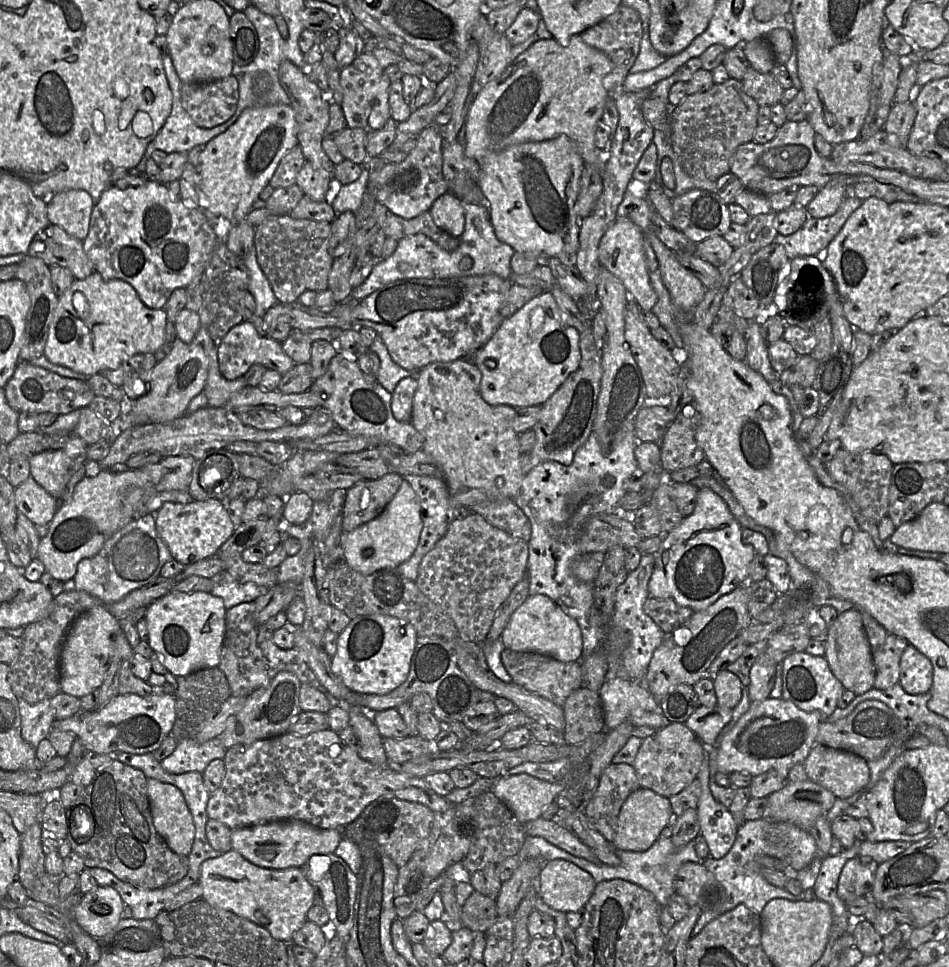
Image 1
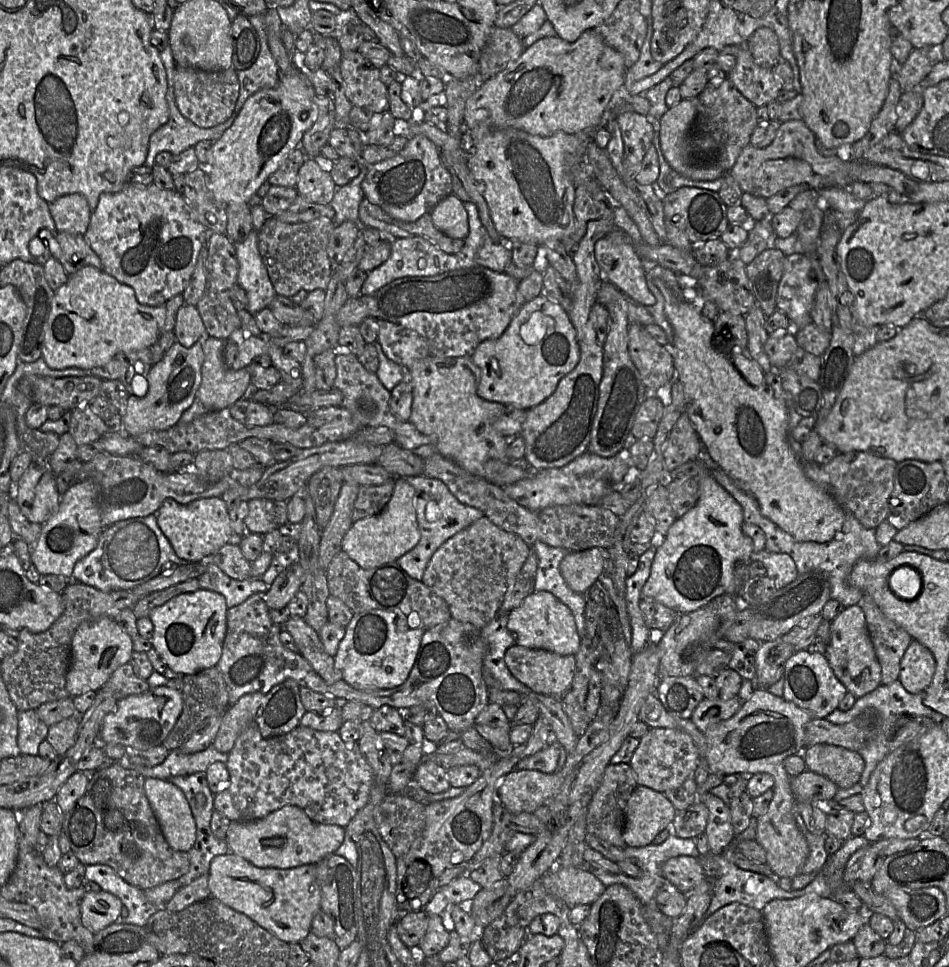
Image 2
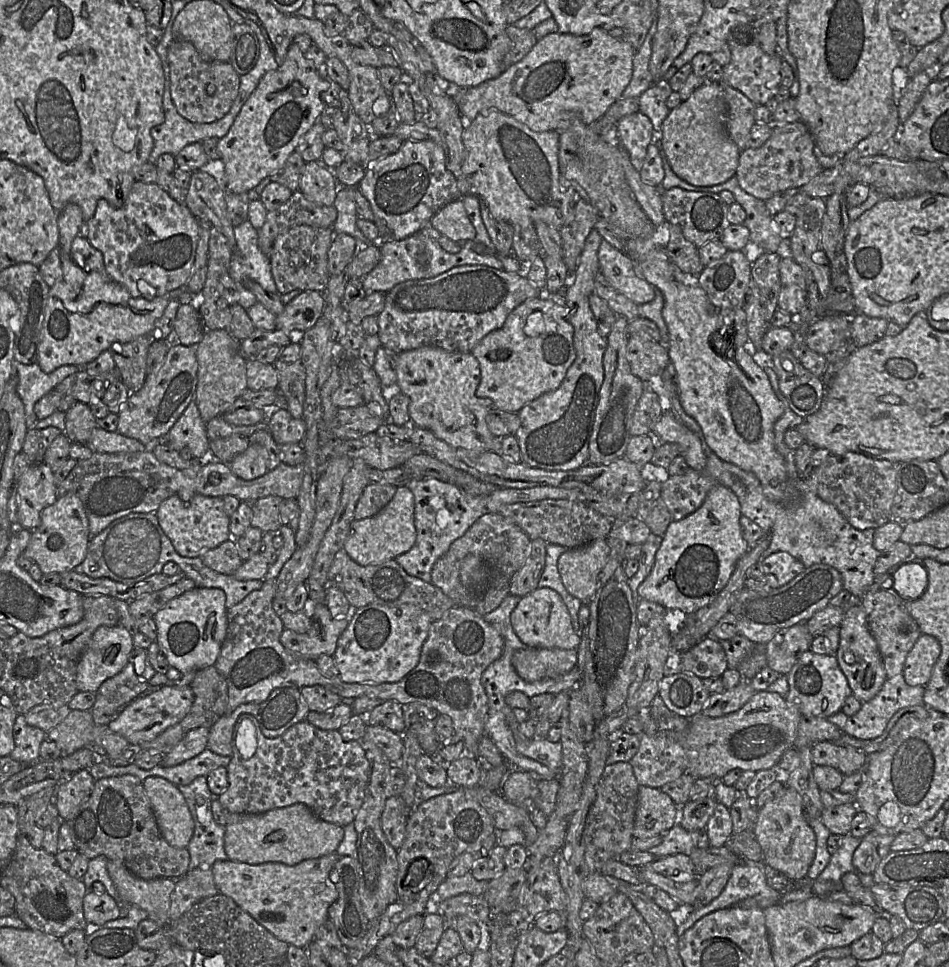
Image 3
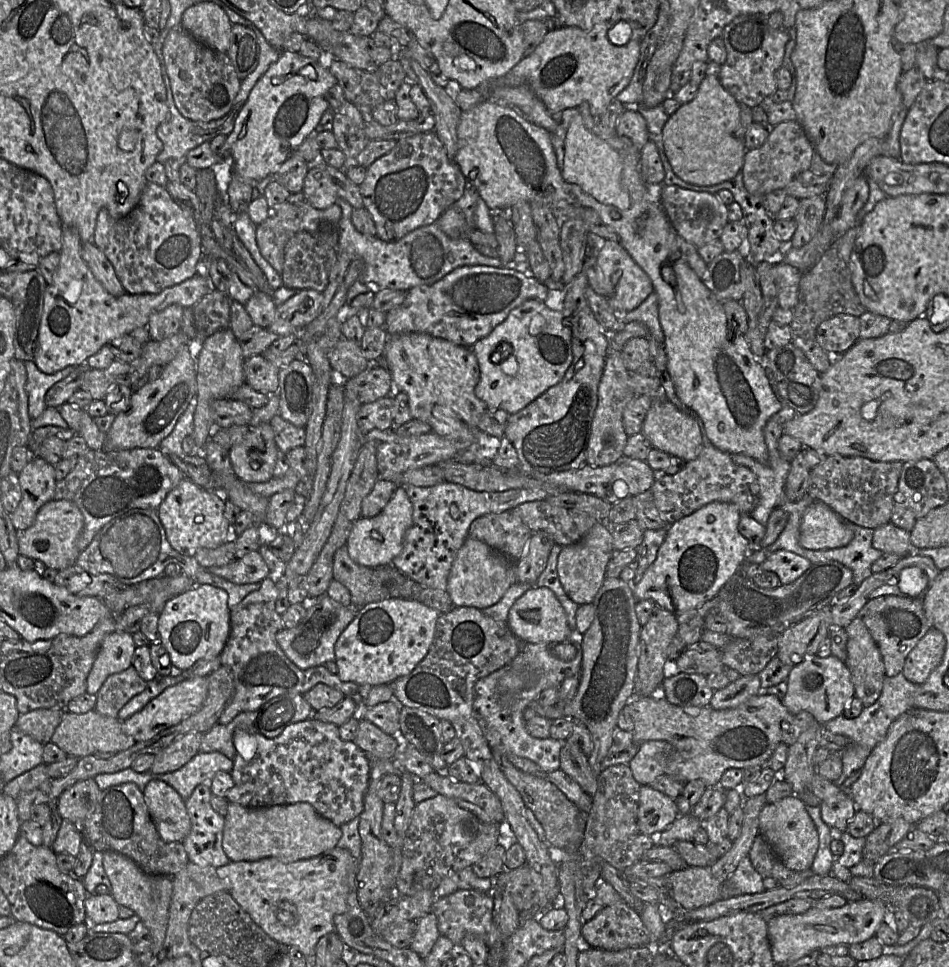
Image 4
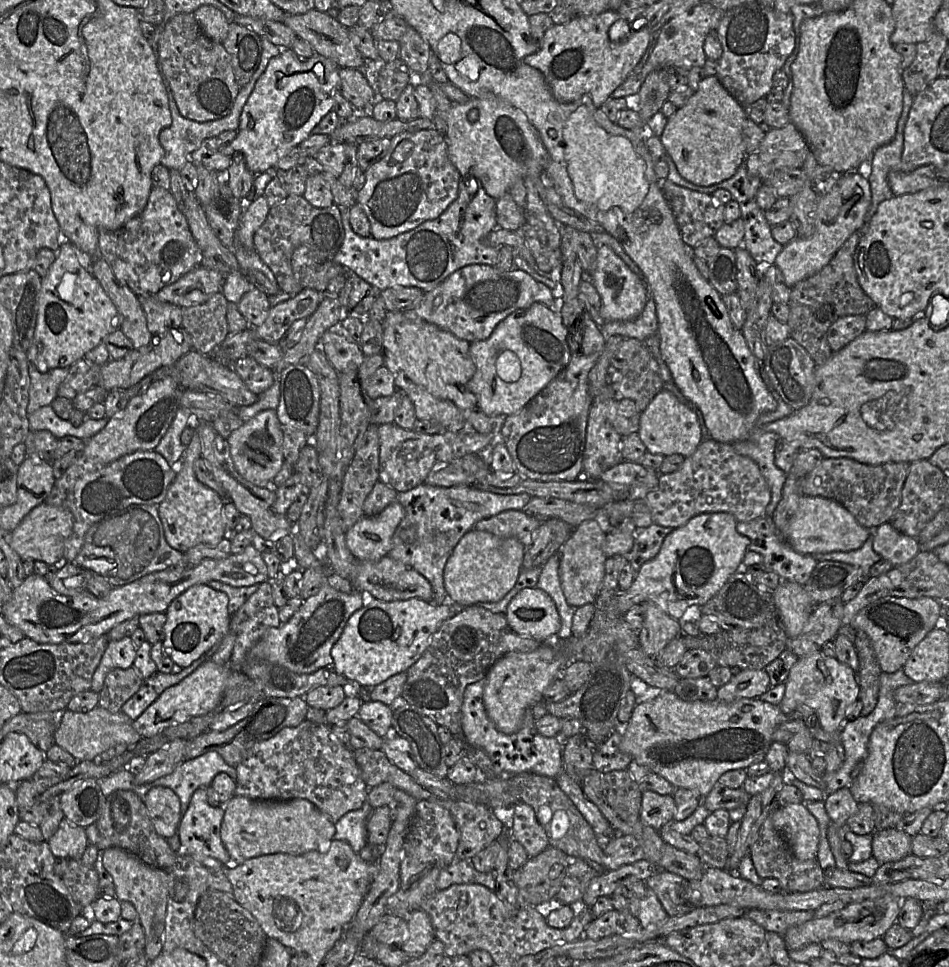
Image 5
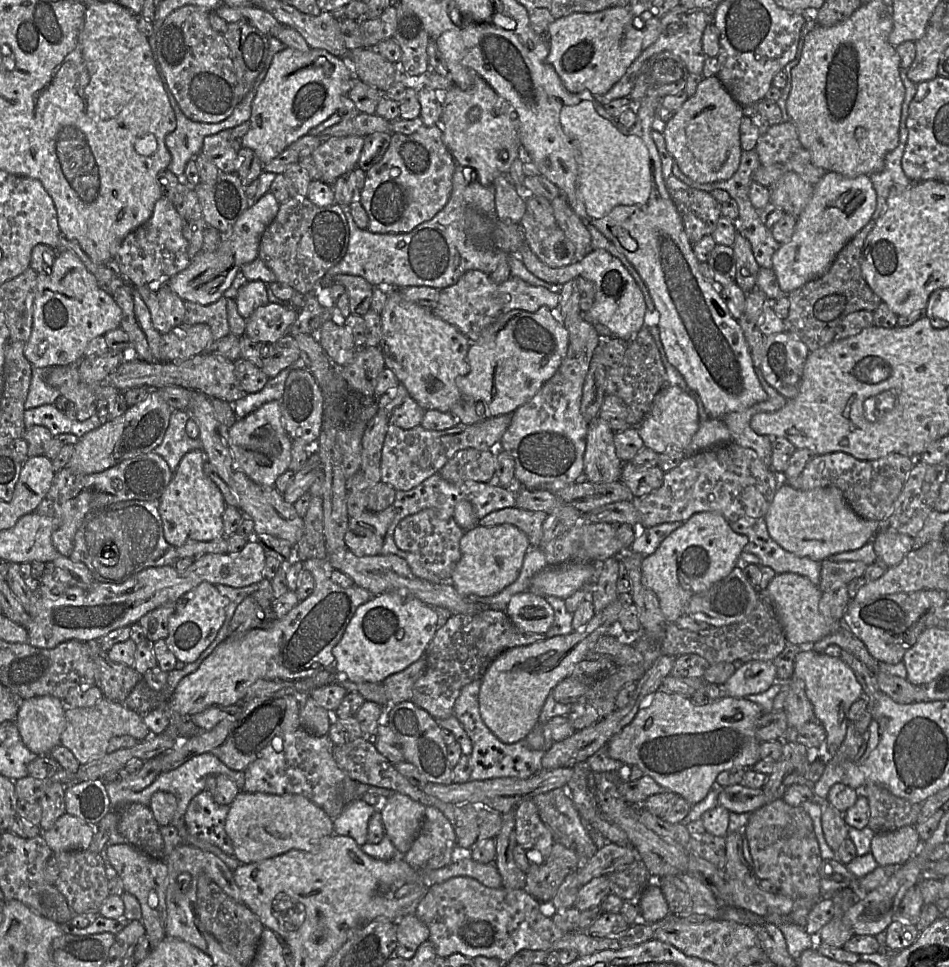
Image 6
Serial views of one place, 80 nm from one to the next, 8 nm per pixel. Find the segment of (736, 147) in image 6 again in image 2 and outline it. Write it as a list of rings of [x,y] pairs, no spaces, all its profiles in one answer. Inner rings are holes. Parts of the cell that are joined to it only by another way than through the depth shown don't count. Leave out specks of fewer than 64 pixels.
[[[698,98],[682,99],[680,103],[668,109],[660,121],[660,145],[665,159],[671,168],[682,176],[697,181],[713,181],[726,173],[718,162],[711,160],[707,164],[696,164],[691,157],[690,135],[698,118]]]

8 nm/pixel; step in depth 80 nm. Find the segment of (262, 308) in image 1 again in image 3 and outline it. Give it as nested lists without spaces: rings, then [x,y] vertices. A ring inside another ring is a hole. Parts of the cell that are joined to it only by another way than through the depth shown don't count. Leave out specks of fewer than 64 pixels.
[[[247,220],[234,227],[234,235],[236,245],[230,261],[229,275],[236,283],[238,303],[247,310],[257,302],[257,298],[242,284],[245,279],[257,282],[267,292],[277,293],[277,288],[269,258],[260,250],[257,230],[251,222]]]

